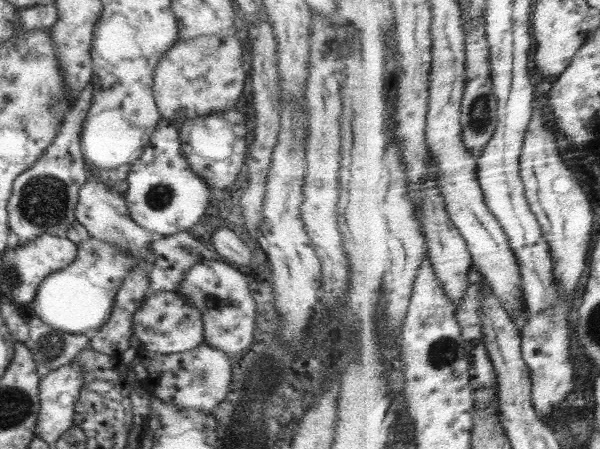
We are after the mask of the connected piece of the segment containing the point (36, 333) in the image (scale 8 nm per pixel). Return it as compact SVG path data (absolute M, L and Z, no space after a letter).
M32 315L27 324L29 336L25 345L32 352L40 379L64 364L71 363L84 348L89 347L90 334L60 331Z

